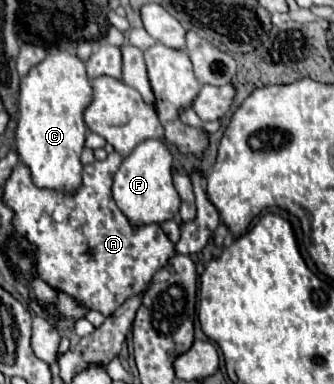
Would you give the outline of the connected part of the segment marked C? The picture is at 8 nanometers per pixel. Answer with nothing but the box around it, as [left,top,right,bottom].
[16,52,92,190]

